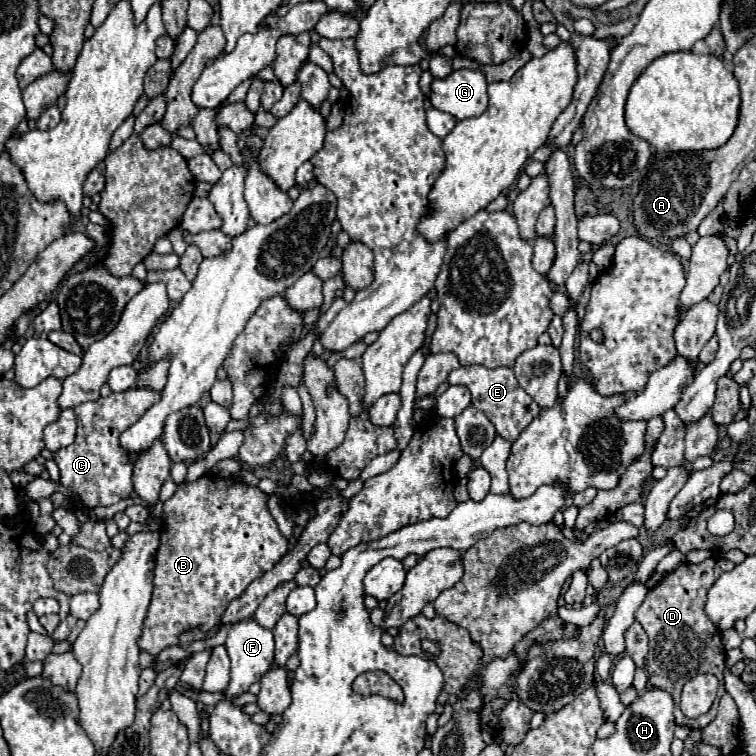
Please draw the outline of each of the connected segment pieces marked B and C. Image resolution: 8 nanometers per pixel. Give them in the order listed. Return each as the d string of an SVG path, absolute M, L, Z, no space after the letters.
M202 476L196 482L180 484L178 490L174 492L174 496L164 502L164 524L160 528L160 546L158 546L158 552L156 552L156 570L154 570L154 594L152 594L152 602L150 602L150 608L148 608L148 614L146 614L146 620L144 620L144 632L138 640L142 650L150 652L152 656L158 656L166 646L178 644L178 636L184 630L190 630L194 626L202 626L202 632L210 632L212 628L216 628L220 624L220 614L224 612L228 602L232 598L238 598L250 586L250 582L254 582L256 578L260 578L264 572L272 570L280 562L280 558L288 552L288 540L280 534L276 520L270 516L270 512L266 508L266 500L268 500L268 494L264 494L262 490L258 490L254 486L246 486L238 478Z
M162 360L156 366L142 368L138 372L138 386L134 386L134 388L122 393L113 392L108 398L98 398L94 402L84 402L84 404L74 408L76 418L78 418L78 434L76 434L76 440L68 448L58 450L58 468L60 468L60 484L70 486L78 494L80 506L84 506L84 508L110 506L110 504L120 502L122 498L130 496L130 492L132 492L132 466L130 466L130 458L120 448L118 436L128 426L132 426L154 402L160 400L160 392L162 392L164 384L166 384L166 376L168 376L168 360Z

